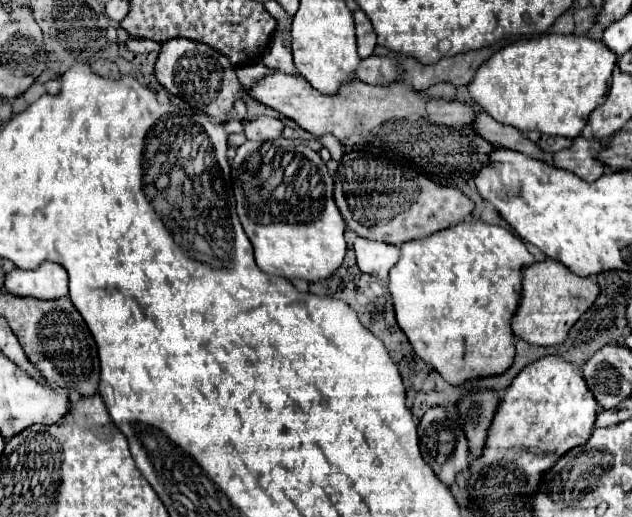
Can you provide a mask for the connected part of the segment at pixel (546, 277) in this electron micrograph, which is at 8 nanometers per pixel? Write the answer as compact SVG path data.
M555 259L535 261L523 269L523 299L517 315L513 317L513 333L533 345L563 343L573 323L593 305L599 295L597 281L571 273Z

